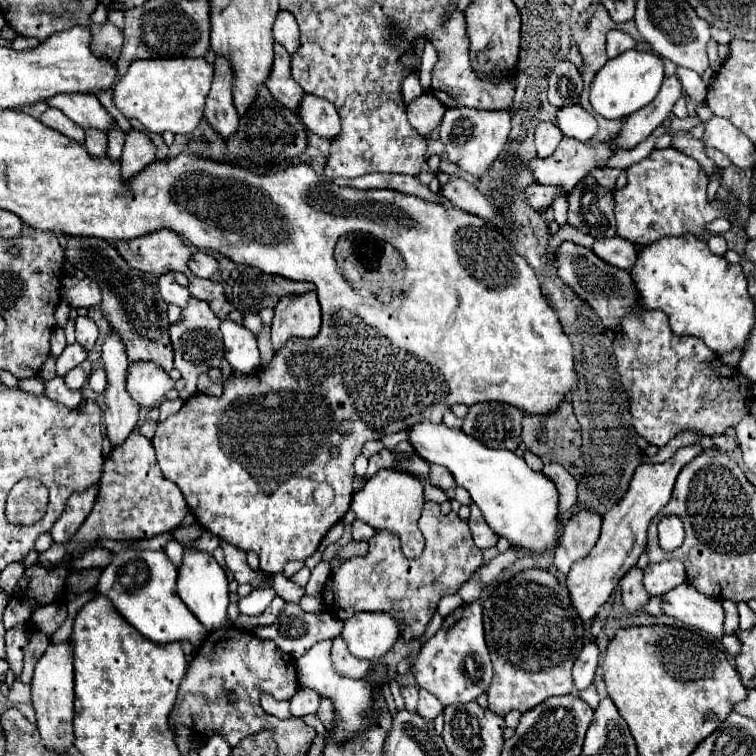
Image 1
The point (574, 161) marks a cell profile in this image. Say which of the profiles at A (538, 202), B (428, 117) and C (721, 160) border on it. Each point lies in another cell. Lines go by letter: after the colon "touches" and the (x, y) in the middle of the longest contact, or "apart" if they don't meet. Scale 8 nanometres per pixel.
A: touches (549, 185)
B: apart
C: apart

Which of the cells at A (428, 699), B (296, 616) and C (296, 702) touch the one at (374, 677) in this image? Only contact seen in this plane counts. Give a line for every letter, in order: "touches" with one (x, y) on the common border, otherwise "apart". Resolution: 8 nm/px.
A: apart
B: touches (313, 645)
C: touches (312, 689)

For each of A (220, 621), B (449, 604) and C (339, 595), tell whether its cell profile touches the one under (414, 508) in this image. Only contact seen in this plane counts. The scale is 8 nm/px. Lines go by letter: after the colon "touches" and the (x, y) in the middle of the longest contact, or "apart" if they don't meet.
A: apart
B: apart
C: touches (400, 540)

